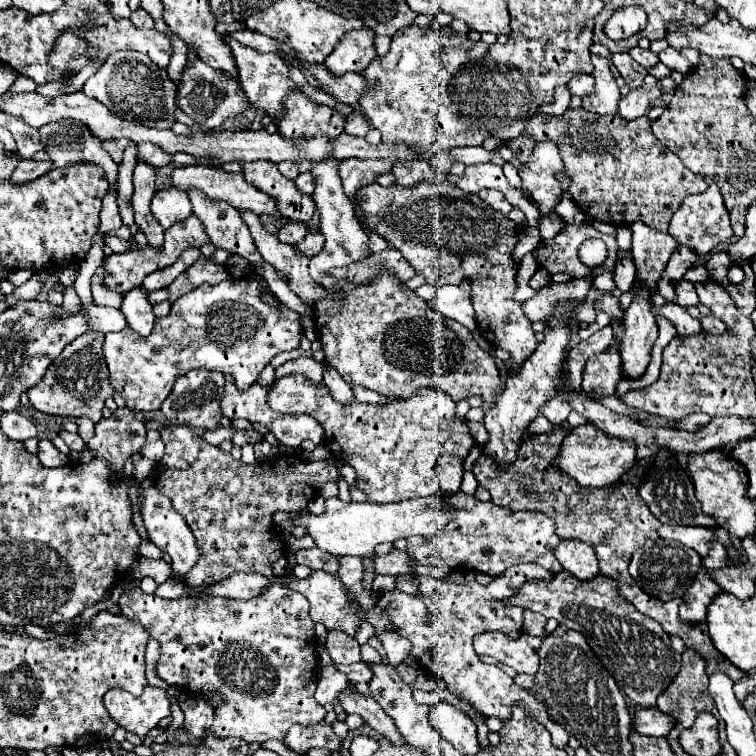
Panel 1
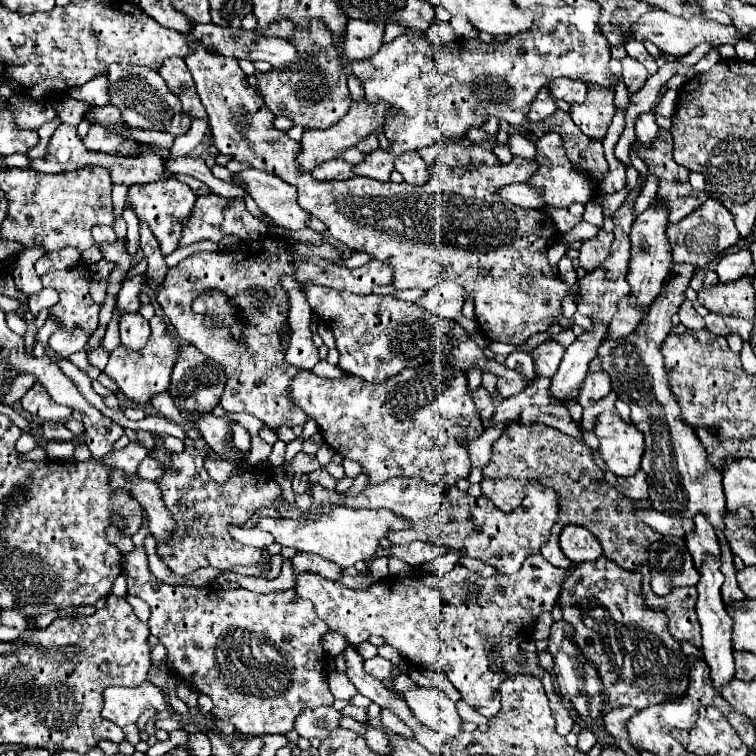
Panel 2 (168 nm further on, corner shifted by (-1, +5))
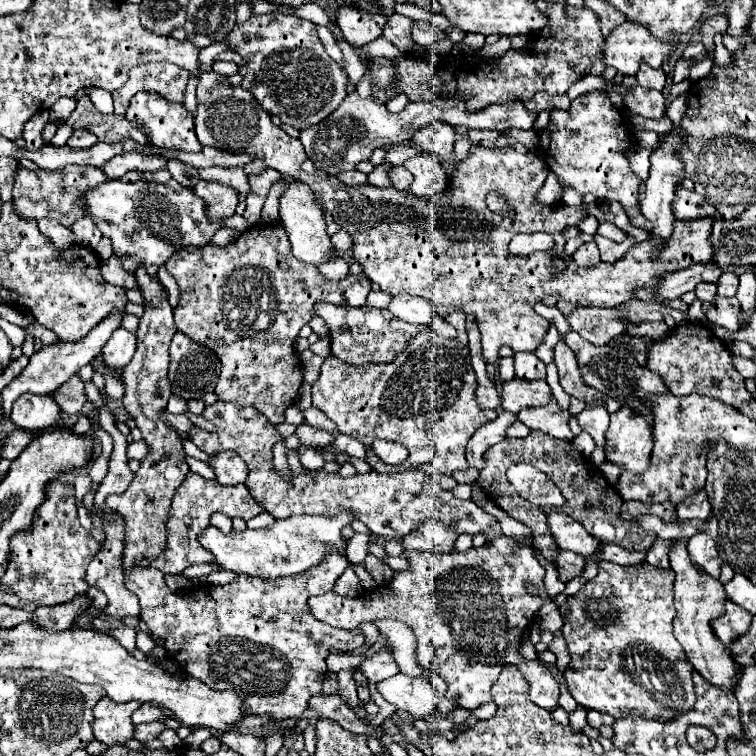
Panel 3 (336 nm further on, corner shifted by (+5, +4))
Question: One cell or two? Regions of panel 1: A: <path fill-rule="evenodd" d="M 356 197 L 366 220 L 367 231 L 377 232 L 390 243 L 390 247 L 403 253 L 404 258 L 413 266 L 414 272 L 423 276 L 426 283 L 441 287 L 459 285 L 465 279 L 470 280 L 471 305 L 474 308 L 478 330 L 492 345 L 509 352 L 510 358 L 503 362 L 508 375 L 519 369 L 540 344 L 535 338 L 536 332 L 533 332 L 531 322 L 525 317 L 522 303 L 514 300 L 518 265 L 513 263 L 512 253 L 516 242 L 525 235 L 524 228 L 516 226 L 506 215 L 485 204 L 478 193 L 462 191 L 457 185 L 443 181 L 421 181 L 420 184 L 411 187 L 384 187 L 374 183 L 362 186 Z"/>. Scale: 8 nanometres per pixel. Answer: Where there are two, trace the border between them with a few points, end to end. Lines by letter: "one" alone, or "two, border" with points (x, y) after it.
A: one

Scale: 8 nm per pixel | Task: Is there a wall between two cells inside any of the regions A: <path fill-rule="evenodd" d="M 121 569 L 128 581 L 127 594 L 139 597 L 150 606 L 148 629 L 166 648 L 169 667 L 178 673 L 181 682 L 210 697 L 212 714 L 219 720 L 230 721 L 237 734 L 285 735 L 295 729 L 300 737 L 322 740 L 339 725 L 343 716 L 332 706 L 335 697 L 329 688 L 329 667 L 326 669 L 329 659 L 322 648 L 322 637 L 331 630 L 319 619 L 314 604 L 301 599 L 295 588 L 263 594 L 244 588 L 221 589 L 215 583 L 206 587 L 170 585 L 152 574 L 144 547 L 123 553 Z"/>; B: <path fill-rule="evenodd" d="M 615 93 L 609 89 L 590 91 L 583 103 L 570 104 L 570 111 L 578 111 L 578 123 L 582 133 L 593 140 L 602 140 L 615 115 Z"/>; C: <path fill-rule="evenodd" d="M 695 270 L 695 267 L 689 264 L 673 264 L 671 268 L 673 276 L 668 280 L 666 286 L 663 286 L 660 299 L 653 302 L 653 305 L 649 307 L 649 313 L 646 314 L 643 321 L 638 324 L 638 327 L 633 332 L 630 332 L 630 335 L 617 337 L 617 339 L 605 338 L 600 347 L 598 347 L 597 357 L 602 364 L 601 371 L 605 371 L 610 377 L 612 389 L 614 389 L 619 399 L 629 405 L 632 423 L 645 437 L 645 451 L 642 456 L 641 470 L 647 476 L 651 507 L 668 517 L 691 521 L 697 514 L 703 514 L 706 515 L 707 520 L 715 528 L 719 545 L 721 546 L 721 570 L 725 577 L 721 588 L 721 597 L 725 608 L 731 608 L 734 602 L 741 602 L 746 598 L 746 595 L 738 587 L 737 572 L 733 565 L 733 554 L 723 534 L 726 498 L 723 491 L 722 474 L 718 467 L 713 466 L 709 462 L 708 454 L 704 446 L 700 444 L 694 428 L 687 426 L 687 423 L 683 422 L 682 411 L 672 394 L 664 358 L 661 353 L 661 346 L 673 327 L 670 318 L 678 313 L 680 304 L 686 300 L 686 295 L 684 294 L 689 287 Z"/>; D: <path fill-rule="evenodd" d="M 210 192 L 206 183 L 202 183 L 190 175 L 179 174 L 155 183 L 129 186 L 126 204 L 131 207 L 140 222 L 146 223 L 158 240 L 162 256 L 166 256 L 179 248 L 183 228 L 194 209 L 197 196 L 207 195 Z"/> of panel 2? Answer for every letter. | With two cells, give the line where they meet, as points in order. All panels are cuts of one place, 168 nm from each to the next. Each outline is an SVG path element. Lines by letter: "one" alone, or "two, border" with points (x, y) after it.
A: two, border (331, 706), (320, 705), (304, 708), (297, 715), (293, 723), (294, 728)
B: one
C: one
D: two, border (174, 178), (183, 182), (196, 196)

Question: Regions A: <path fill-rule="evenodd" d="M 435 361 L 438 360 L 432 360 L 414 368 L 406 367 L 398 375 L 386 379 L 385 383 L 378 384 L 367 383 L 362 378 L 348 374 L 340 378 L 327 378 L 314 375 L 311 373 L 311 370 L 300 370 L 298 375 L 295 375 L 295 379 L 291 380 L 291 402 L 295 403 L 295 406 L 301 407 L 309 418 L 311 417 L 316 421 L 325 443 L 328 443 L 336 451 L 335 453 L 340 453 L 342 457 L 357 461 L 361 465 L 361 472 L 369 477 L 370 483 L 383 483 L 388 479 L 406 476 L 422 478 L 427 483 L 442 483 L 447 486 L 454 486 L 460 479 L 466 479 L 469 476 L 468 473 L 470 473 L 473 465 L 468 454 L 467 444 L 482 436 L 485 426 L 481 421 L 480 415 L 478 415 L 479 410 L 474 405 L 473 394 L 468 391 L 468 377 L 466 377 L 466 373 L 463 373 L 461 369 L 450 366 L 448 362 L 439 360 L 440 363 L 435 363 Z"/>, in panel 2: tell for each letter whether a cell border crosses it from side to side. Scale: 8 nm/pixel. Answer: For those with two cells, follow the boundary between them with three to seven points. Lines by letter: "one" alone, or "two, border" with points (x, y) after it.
A: one

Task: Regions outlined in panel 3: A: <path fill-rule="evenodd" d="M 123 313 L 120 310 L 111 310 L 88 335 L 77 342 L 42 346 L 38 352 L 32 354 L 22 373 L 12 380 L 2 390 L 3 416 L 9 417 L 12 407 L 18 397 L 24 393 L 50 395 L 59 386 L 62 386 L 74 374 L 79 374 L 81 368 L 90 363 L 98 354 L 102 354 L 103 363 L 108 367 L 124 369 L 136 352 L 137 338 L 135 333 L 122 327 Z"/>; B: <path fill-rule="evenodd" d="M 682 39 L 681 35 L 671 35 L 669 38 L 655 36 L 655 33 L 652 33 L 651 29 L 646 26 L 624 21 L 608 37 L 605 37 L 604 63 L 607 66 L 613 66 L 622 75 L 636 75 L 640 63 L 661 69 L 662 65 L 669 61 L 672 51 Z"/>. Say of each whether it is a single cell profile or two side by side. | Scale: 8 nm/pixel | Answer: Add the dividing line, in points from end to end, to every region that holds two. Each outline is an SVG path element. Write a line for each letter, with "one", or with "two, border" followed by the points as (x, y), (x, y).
A: two, border (120, 325), (109, 336), (100, 351), (101, 353)
B: one

